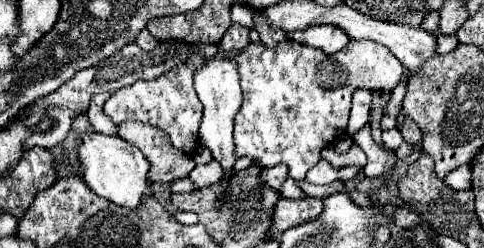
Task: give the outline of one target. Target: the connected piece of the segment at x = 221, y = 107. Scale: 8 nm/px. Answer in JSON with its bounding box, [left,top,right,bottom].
[194,23,248,181]

